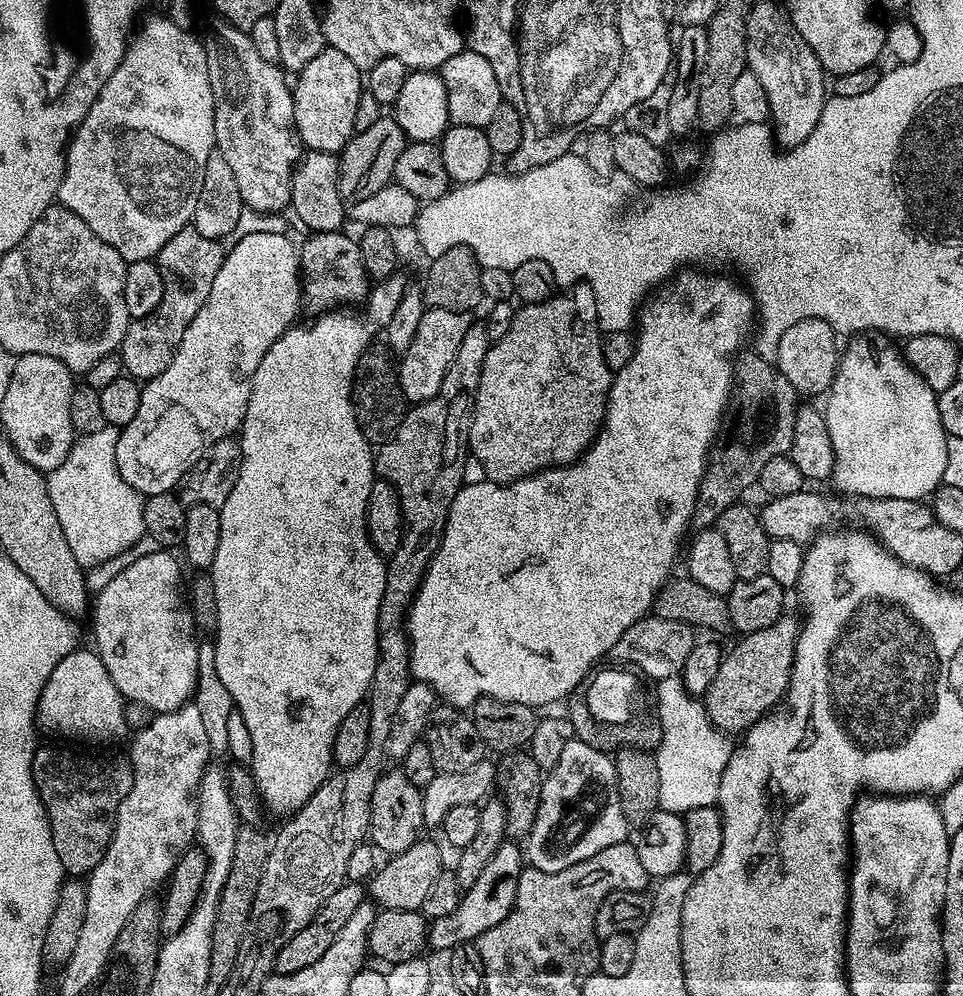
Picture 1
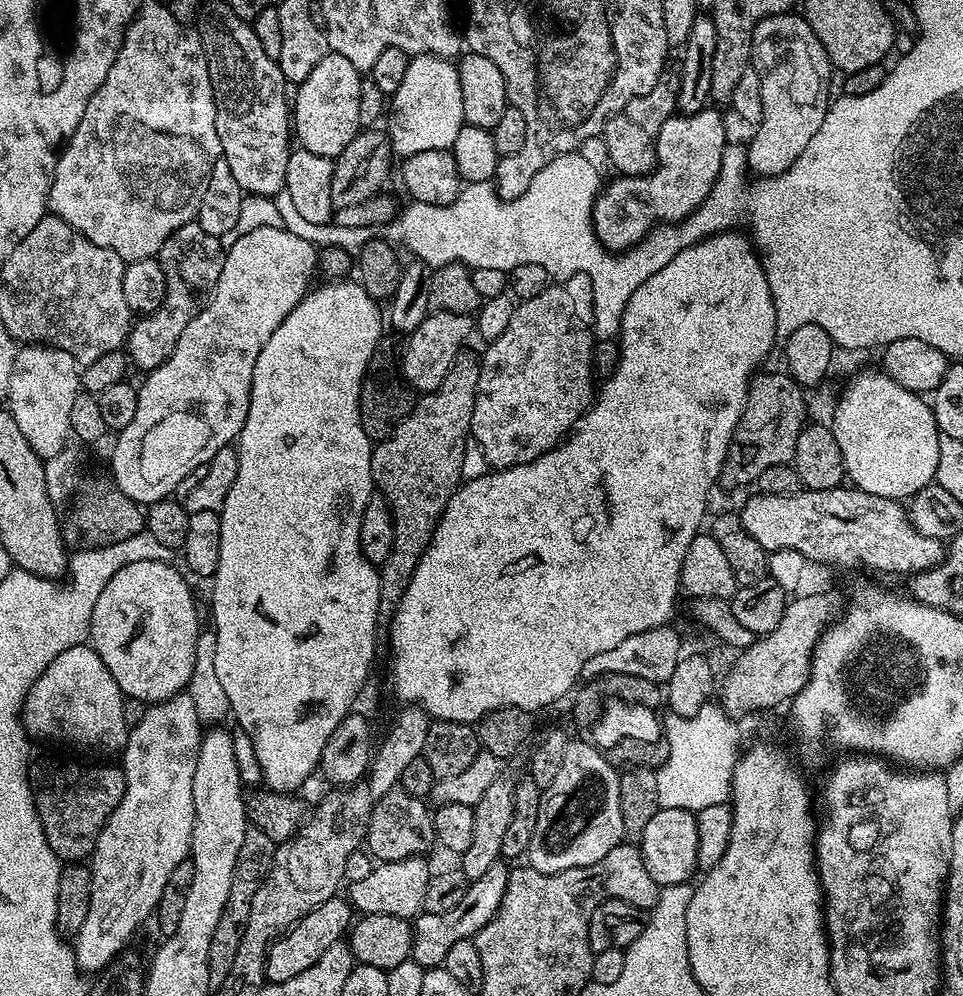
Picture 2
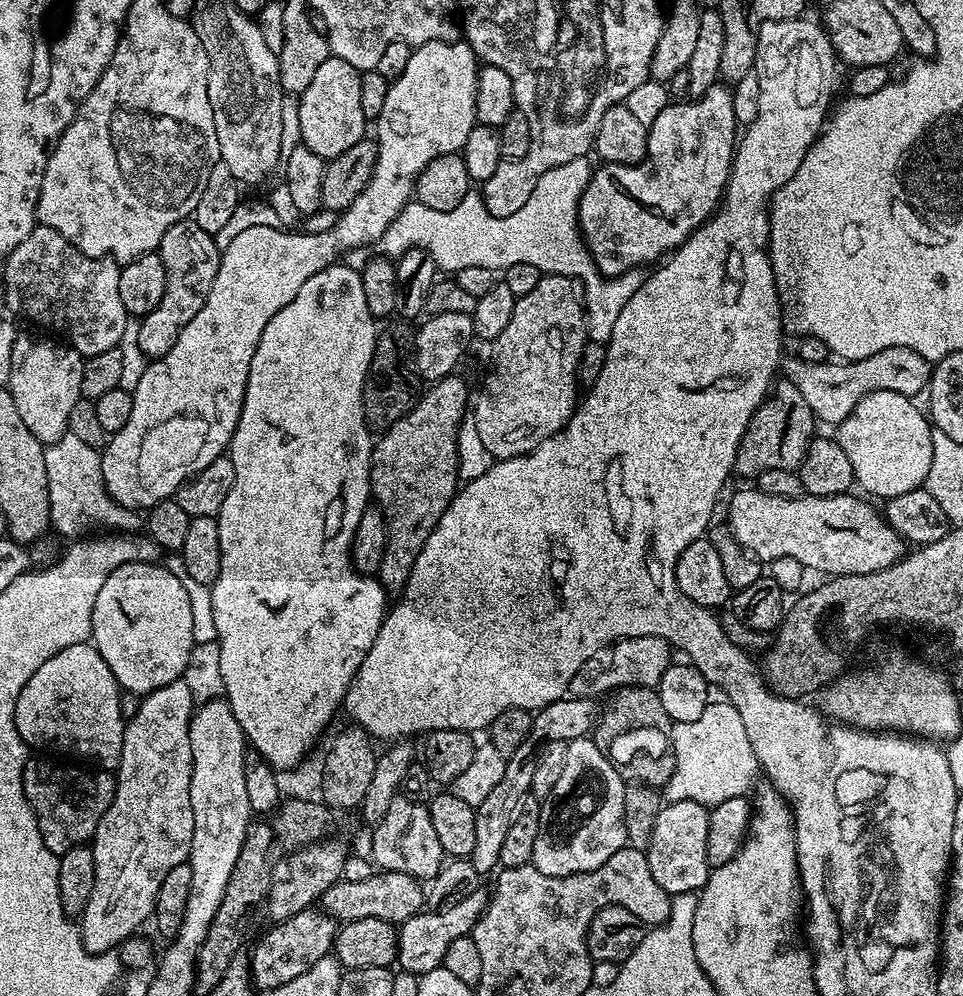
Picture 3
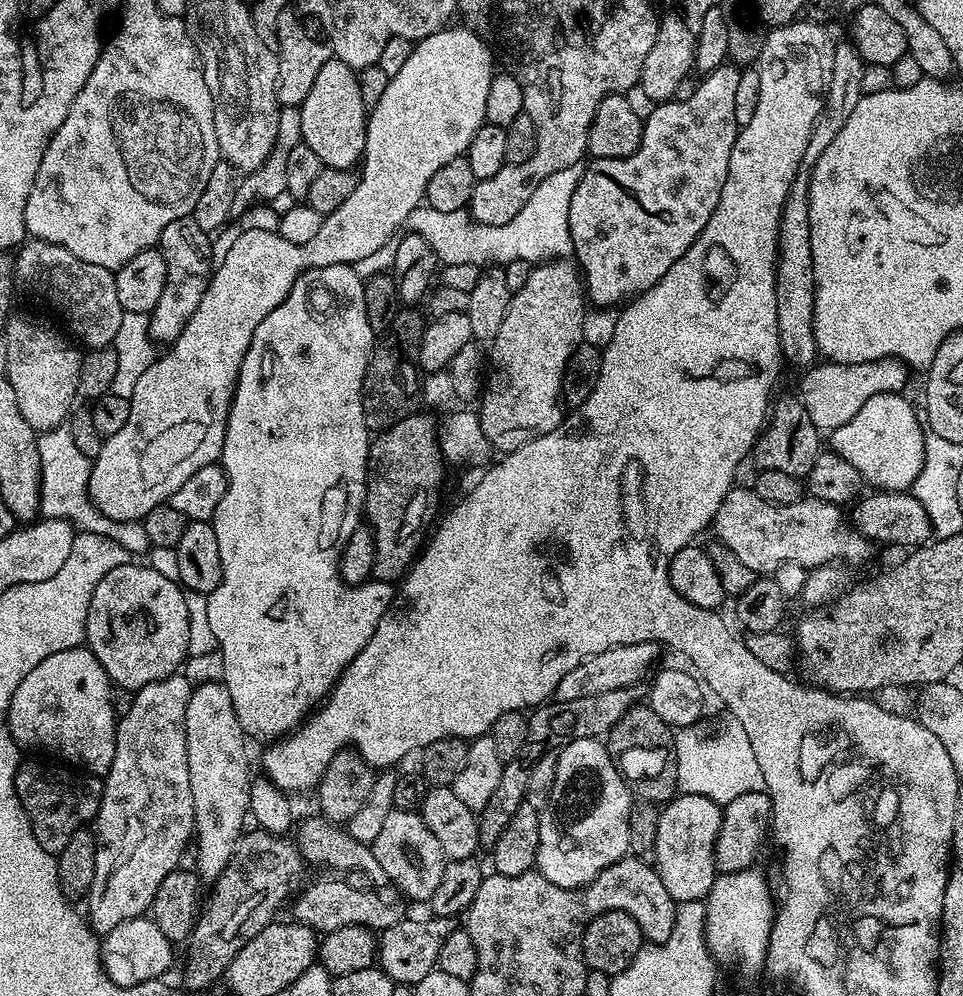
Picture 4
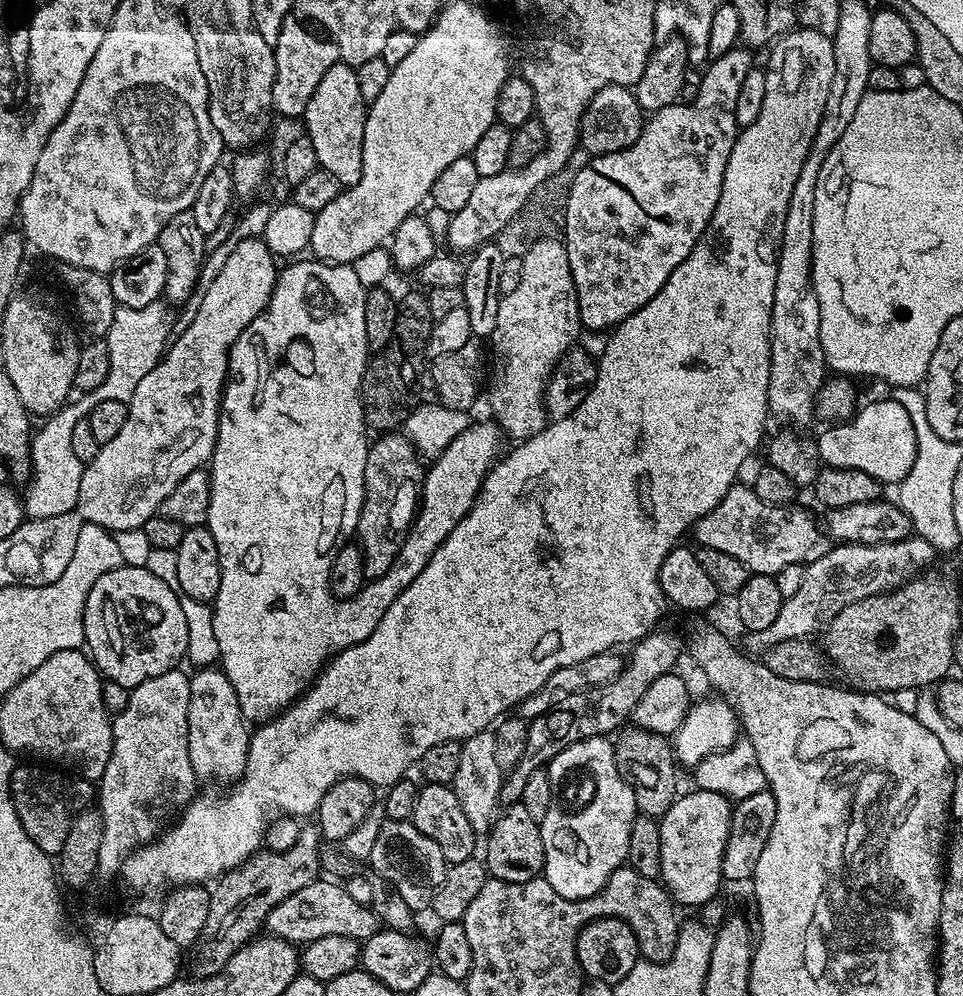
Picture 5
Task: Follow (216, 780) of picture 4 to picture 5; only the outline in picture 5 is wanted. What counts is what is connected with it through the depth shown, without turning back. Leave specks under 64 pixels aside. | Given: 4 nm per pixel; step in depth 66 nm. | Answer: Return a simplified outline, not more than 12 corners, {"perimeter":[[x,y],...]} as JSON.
{"perimeter":[[216,666],[190,676],[188,749],[197,781],[235,782],[249,721]]}

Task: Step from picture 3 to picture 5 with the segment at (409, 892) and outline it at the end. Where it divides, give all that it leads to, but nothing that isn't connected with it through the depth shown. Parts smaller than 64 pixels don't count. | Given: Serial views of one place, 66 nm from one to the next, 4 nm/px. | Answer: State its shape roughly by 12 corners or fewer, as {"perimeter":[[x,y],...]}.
{"perimeter":[[318,878],[278,902],[267,935],[297,946],[363,942],[381,927],[343,883]]}

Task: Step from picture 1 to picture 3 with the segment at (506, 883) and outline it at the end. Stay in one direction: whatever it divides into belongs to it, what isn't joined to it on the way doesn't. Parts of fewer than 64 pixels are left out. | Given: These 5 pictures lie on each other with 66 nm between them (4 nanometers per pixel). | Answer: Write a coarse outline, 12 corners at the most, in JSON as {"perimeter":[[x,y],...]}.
{"perimeter":[[477,890],[455,906],[421,910],[396,934],[399,971],[441,967],[450,942],[488,905]]}

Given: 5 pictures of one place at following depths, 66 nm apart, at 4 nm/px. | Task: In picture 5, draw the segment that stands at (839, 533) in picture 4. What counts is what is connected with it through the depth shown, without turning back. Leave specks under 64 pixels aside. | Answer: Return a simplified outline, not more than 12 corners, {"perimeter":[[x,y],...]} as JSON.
{"perimeter":[[732,487],[694,525],[696,544],[775,576],[810,565],[827,532],[797,506]]}

